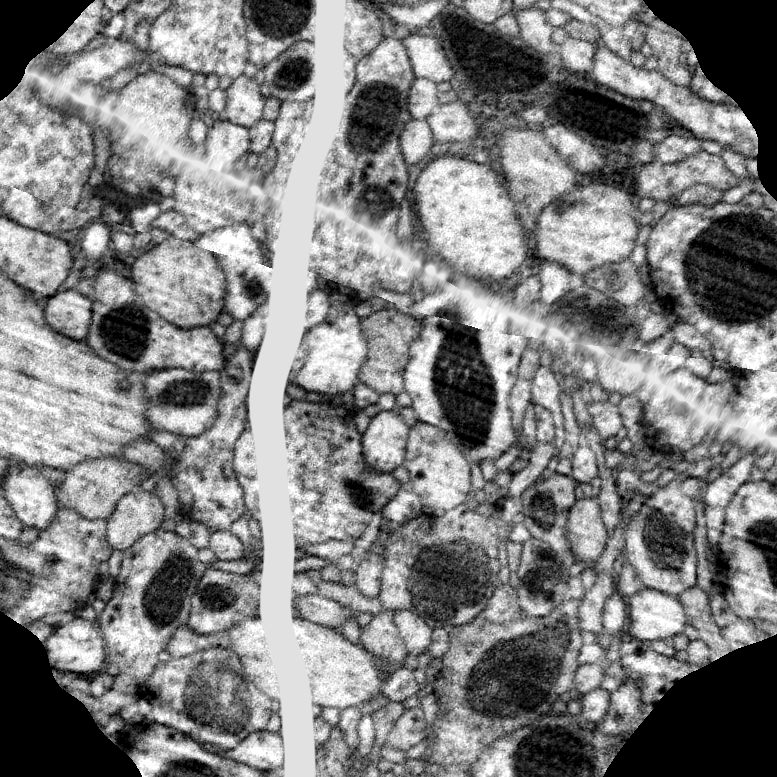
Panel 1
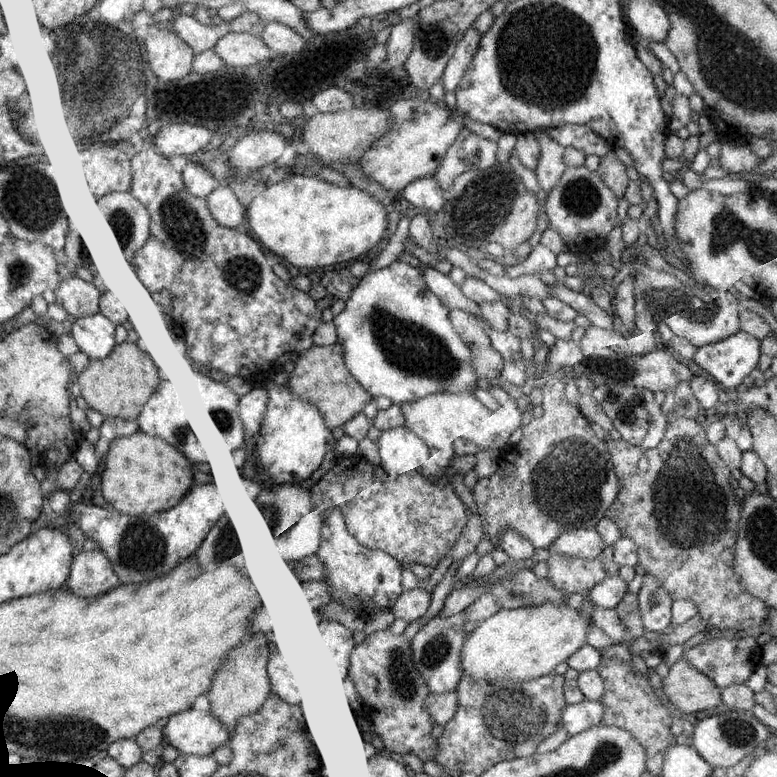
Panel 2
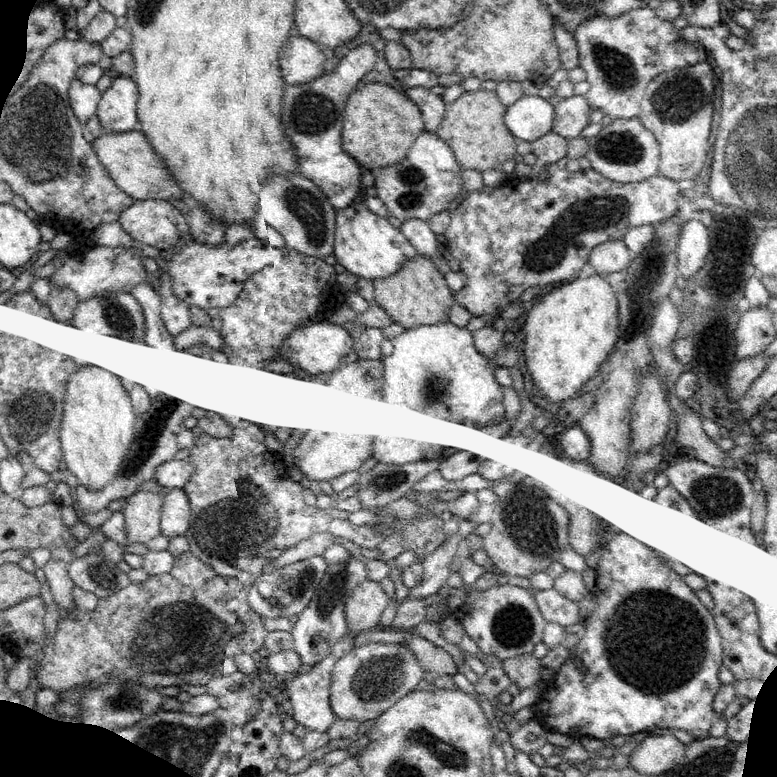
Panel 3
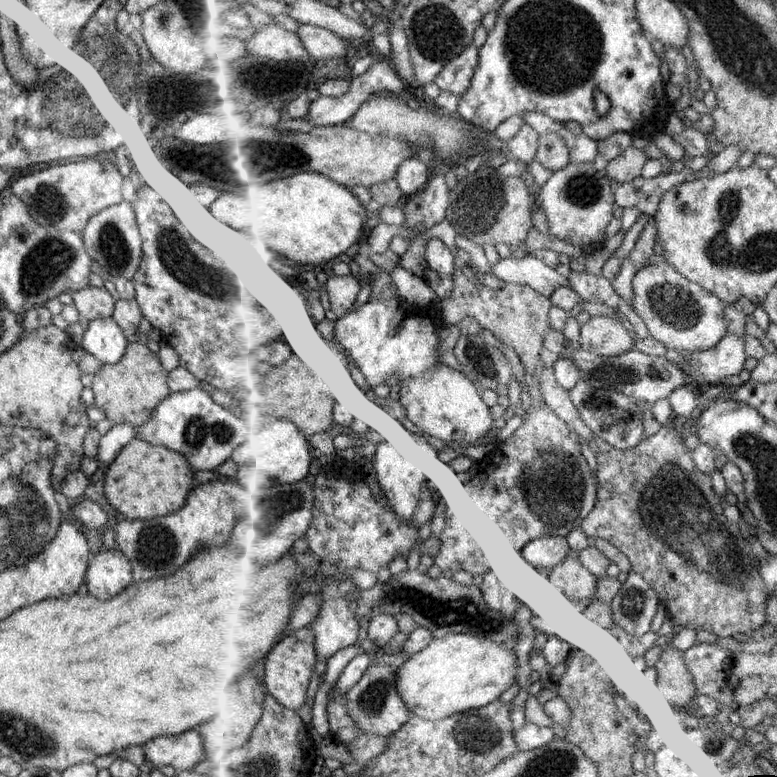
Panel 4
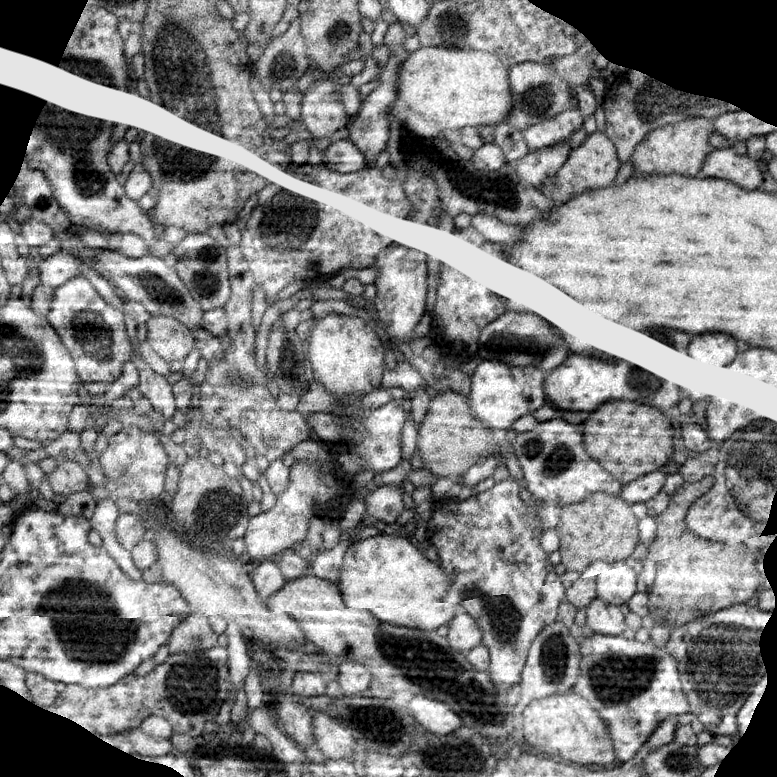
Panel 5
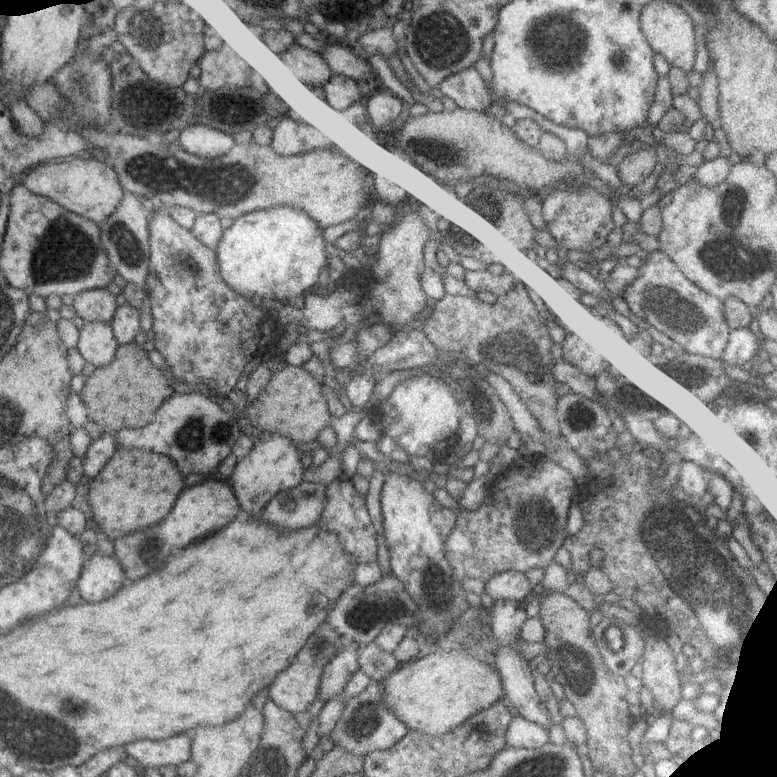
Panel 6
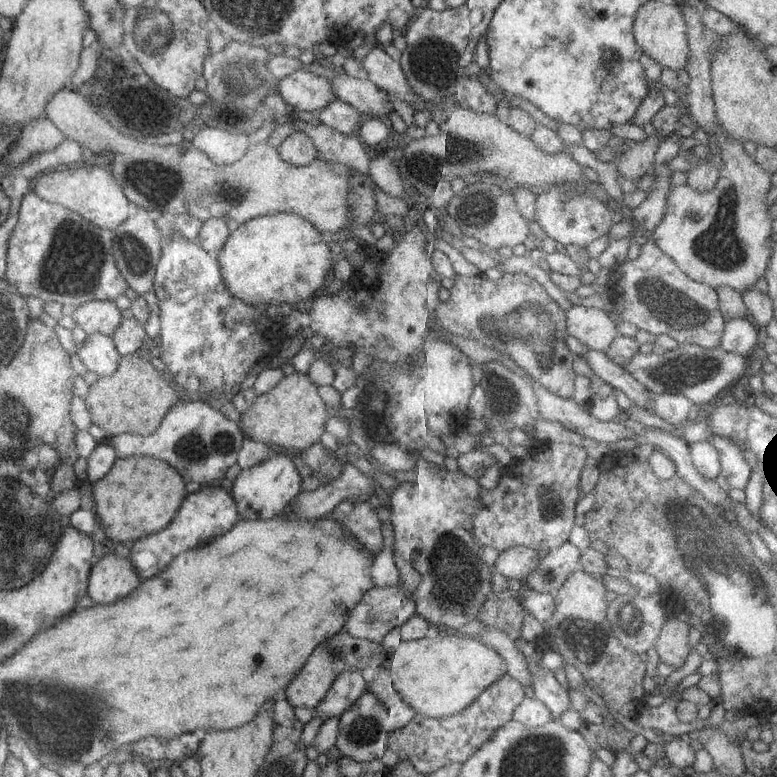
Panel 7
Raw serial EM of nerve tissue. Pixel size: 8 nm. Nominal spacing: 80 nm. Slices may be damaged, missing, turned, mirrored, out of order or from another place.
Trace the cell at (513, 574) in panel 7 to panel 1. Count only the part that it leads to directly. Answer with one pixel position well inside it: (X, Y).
(416, 637)

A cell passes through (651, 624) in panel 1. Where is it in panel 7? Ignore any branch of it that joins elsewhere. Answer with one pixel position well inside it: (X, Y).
(740, 335)

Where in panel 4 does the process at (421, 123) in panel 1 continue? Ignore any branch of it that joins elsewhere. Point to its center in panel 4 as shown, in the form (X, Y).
(229, 211)

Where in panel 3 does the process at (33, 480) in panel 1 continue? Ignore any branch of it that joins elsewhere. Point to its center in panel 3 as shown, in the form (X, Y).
(115, 111)

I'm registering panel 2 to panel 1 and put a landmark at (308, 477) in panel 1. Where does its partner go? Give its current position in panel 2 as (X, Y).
(398, 515)

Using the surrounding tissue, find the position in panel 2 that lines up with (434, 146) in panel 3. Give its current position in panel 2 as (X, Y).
(145, 421)

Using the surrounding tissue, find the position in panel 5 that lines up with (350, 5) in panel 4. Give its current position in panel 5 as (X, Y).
(259, 752)

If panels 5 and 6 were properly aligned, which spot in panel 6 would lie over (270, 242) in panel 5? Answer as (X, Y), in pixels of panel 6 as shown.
(541, 487)

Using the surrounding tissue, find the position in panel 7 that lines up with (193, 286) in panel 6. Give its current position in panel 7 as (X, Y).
(198, 291)

